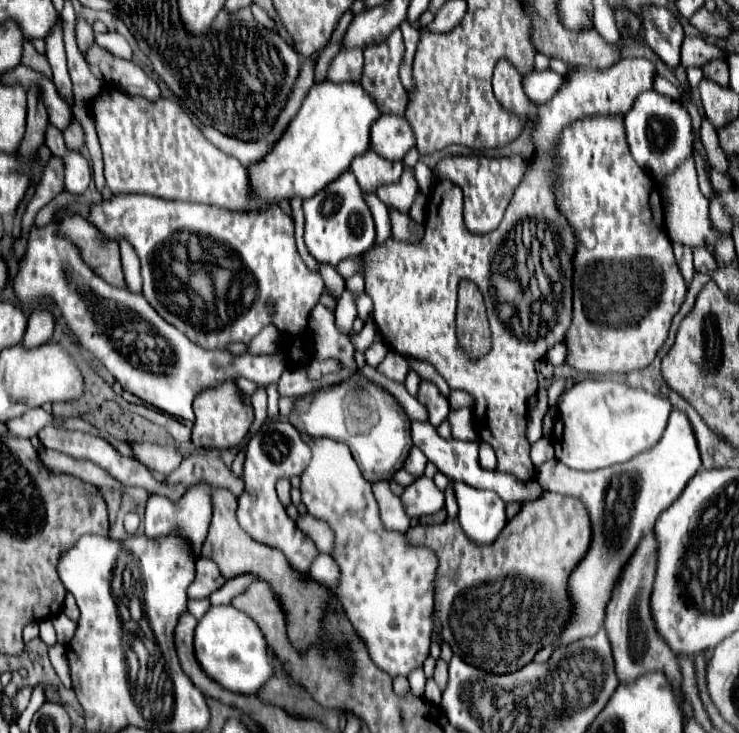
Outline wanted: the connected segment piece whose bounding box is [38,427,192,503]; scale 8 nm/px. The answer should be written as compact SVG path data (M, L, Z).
M44 427L38 431L38 439L40 443L46 447L46 449L54 449L54 451L62 451L74 459L90 459L92 463L96 463L98 467L102 467L104 471L108 471L114 479L118 479L122 485L128 485L128 487L142 487L146 489L150 495L164 495L168 497L172 503L178 499L192 487L192 485L184 485L184 483L172 483L172 485L162 485L158 483L152 473L140 463L140 461L134 461L134 459L128 459L128 457L122 457L112 445L108 445L106 441L102 441L100 437L94 437L94 435L88 435L88 433L80 433L80 431L64 431L64 429L56 429L56 427Z

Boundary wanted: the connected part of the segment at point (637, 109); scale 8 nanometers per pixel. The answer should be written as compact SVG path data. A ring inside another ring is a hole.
M642 93L632 111L624 115L624 133L632 159L652 177L662 177L676 169L684 159L692 155L692 119L690 113L676 101L656 93Z

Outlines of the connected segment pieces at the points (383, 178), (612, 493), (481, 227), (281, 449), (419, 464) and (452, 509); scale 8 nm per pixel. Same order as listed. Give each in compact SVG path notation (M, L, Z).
M368 149L364 155L358 155L352 161L352 173L358 179L358 185L366 193L374 193L376 187L388 185L388 183L398 183L402 175L402 163L400 161L388 161Z
M672 409L662 439L652 449L636 455L632 461L592 473L570 469L556 459L540 465L540 471L536 469L536 481L544 491L578 497L582 503L586 503L592 521L590 549L570 575L568 587L574 601L574 617L564 629L560 645L568 645L576 639L594 635L602 627L610 593L626 561L632 557L638 541L654 527L658 515L678 499L686 483L698 473L700 467L702 459L694 429L684 411Z
M522 155L510 157L446 157L442 159L434 173L440 179L450 179L462 189L464 195L464 223L470 233L490 233L500 224L504 211L514 195L516 185L522 181L526 171L534 165L532 159Z
M268 421L248 443L246 447L246 463L244 463L244 483L246 489L238 499L238 523L240 527L258 543L266 543L286 555L290 565L300 571L308 573L312 559L318 555L314 543L296 527L296 523L286 515L286 509L276 497L276 481L280 477L294 477L300 475L310 463L310 447L302 441L300 433L282 421Z
M414 447L414 449L410 451L406 463L404 463L404 469L406 469L408 473L412 473L412 475L422 475L426 463L428 463L428 461L426 461L424 453L418 453L418 447Z
M452 483L446 487L444 495L446 495L446 511L448 511L448 517L456 517L458 515L458 503L456 503L456 495L454 495L454 489L452 489Z

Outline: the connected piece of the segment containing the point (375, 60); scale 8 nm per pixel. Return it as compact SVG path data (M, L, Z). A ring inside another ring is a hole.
M394 29L382 43L372 43L372 45L364 47L364 71L362 71L360 83L376 99L382 113L404 115L404 111L406 111L408 93L402 87L400 77L398 77L398 67L400 67L402 57L404 57L404 43L402 43L400 29Z

